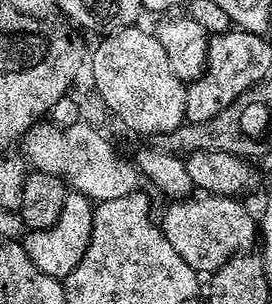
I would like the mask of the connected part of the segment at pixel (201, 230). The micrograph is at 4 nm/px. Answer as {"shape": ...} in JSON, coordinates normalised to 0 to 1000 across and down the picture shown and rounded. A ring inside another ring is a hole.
{"shape":[[[746,638],[739,648],[688,648],[629,664],[625,684],[588,717],[596,760],[632,793],[632,813],[691,872],[706,872],[732,898],[783,898],[824,875],[860,839],[915,829],[941,799],[941,720],[919,711],[919,694],[886,668],[886,651],[838,641]]]}

